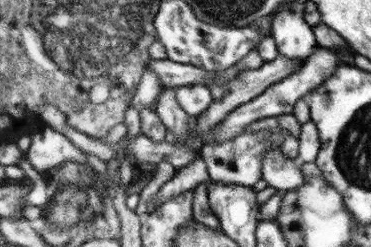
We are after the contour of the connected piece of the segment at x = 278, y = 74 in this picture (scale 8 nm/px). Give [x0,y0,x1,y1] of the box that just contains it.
[190,55,305,144]

